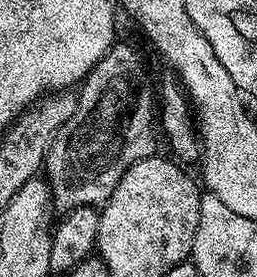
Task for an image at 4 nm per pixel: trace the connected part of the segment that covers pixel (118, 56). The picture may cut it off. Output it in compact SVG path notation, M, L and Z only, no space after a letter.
M118 41L87 73L77 92L76 113L56 133L44 164L44 178L50 184L50 197L59 212L106 203L120 177L136 161L155 154L156 99L153 94L150 96L145 67L136 48Z

